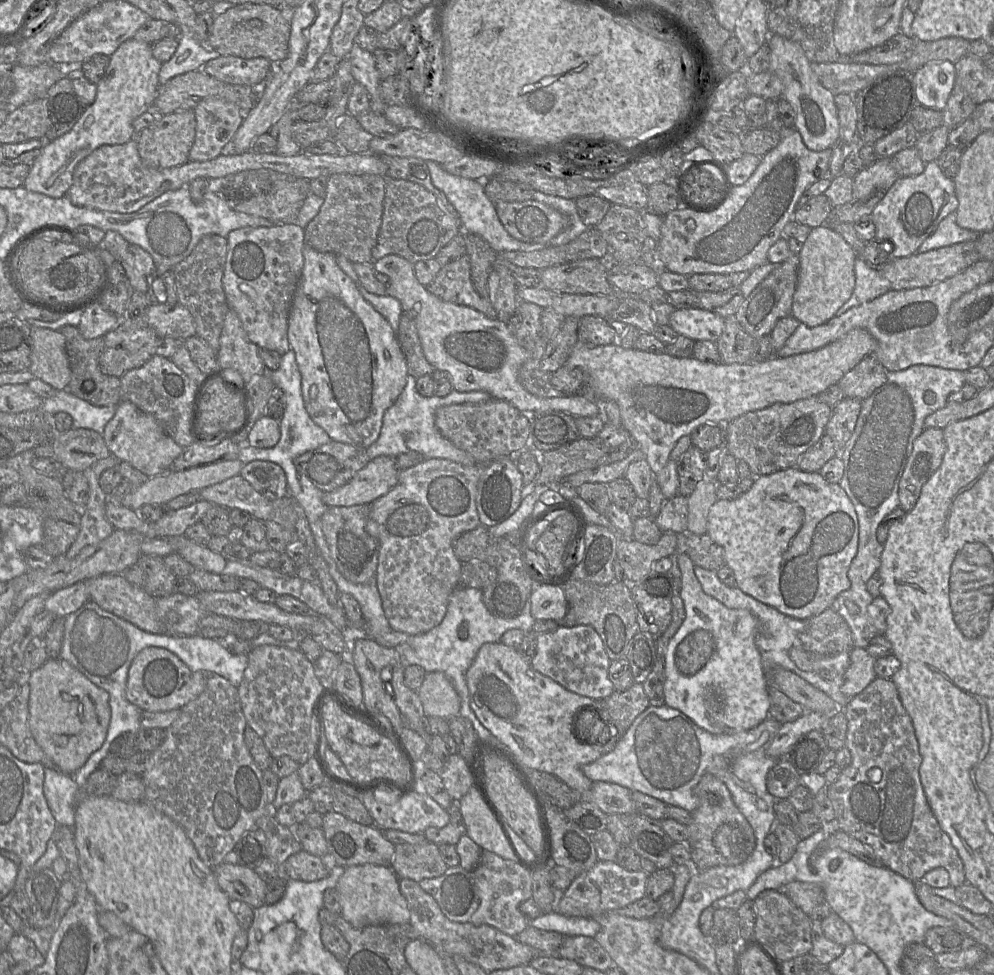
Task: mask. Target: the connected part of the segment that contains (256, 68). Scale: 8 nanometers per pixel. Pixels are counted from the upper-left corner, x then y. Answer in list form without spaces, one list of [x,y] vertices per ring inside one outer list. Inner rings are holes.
[[[220,55],[209,60],[202,71],[222,82],[259,88],[272,72],[272,62],[267,58],[243,59]]]

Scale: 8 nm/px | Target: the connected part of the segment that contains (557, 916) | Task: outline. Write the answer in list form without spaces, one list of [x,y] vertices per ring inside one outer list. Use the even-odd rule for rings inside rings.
[[[555,910],[529,920],[529,925],[541,930],[558,932],[563,936],[588,936],[592,938],[601,929],[601,925],[595,918],[565,916]]]

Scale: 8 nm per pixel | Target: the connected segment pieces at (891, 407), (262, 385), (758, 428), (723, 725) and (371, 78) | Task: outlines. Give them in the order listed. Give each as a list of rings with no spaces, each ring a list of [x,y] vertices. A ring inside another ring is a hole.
[[[924,364],[913,365],[899,371],[888,371],[886,377],[886,382],[862,401],[854,432],[846,446],[839,452],[844,463],[844,473],[839,485],[856,510],[859,522],[859,542],[858,552],[848,570],[851,586],[840,593],[833,607],[849,625],[854,646],[865,649],[870,641],[879,635],[868,614],[868,606],[874,598],[867,590],[868,581],[881,566],[881,555],[884,550],[884,545],[877,540],[877,528],[888,514],[900,506],[898,494],[900,479],[912,452],[913,443],[925,429],[926,417],[943,408],[948,403],[949,395],[961,389],[966,383],[965,371]]]
[[[266,371],[261,375],[254,376],[247,384],[249,428],[267,414],[267,403],[275,384],[270,372]]]
[[[817,396],[791,403],[775,403],[761,410],[748,412],[724,424],[723,449],[736,460],[745,461],[755,477],[782,471],[796,466],[800,457],[825,434],[831,413],[832,408],[820,401]]]
[[[687,554],[678,556],[678,567],[685,619],[665,652],[665,704],[683,712],[712,734],[753,729],[770,717],[770,683],[755,643],[760,622],[750,611],[730,609],[707,595]]]
[[[354,44],[348,58],[355,81],[364,86],[368,92],[370,111],[383,115],[387,105],[382,101],[379,94],[379,83],[381,79],[376,68],[373,53],[363,50]]]

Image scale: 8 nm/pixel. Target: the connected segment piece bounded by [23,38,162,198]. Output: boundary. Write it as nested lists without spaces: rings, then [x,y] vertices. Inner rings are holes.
[[[126,40],[110,56],[104,76],[97,84],[94,102],[86,106],[73,128],[64,135],[45,141],[45,145],[32,163],[24,187],[52,198],[60,198],[69,190],[75,167],[101,145],[124,144],[135,137],[133,121],[142,113],[153,109],[159,87],[162,63],[152,54],[152,44]]]

